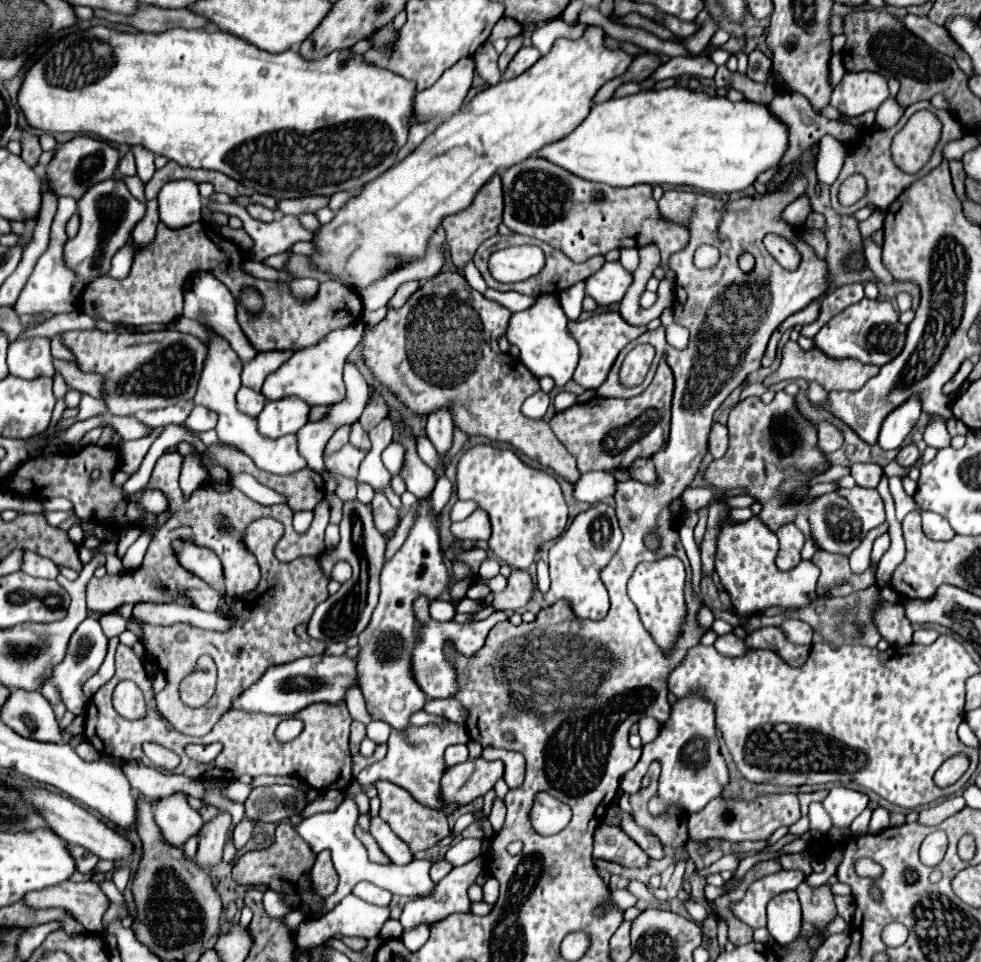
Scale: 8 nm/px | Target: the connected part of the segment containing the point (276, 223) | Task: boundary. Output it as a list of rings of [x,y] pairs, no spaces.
[[[216,201],[208,203],[208,209],[212,211],[222,211],[228,215],[236,215],[242,219],[246,233],[254,239],[254,247],[250,251],[250,257],[254,255],[254,261],[262,261],[270,255],[276,253],[284,253],[290,249],[292,243],[296,241],[312,241],[314,231],[306,231],[296,217],[292,215],[278,215],[272,223],[262,223],[256,221],[248,215],[246,209],[242,209],[240,205],[232,203],[232,205],[220,205]]]

